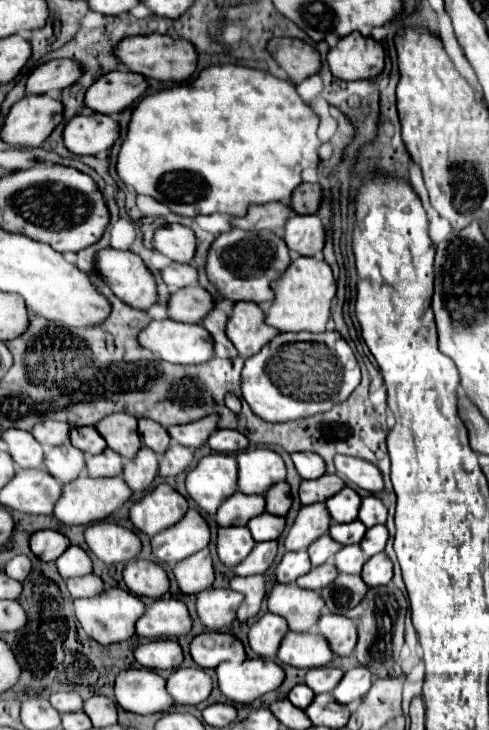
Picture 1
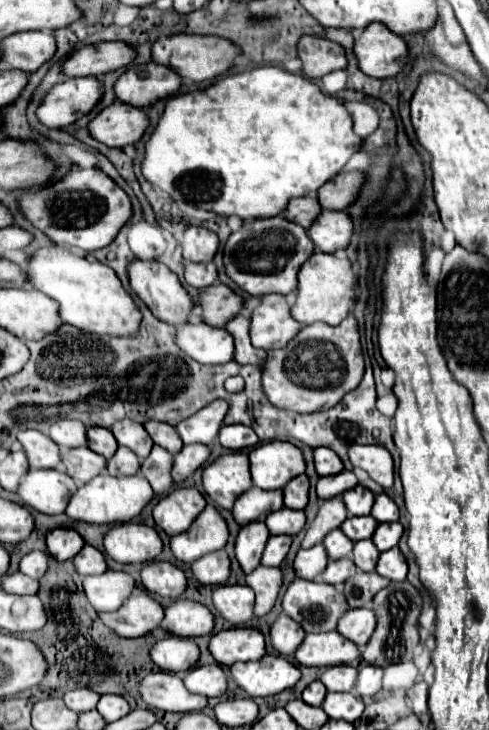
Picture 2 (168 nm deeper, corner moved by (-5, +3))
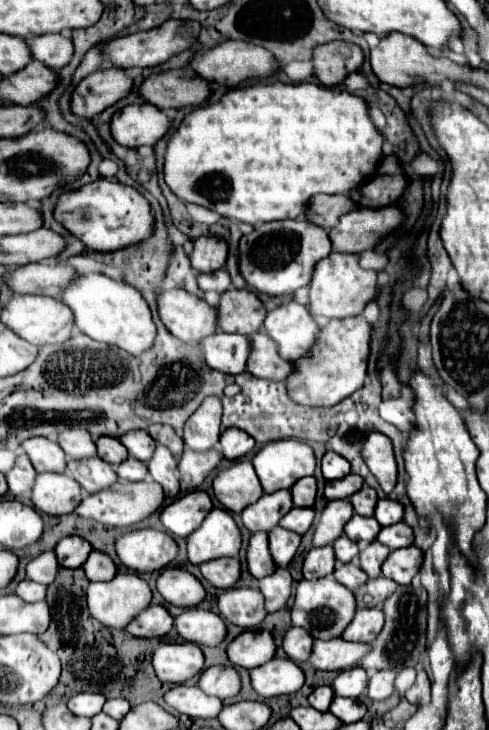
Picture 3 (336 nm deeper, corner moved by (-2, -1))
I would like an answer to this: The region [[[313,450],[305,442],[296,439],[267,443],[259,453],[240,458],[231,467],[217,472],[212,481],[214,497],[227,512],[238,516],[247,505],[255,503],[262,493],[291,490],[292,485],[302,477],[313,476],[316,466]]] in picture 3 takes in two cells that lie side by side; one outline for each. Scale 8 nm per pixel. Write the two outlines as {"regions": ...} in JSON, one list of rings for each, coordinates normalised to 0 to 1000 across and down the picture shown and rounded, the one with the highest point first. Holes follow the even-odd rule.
{"regions":[[[[595,601],[546,607],[530,621],[513,623],[538,674],[595,671],[618,653],[640,652],[646,638],[640,616],[624,605]]],[[[511,626],[491,627],[479,633],[472,640],[444,647],[434,659],[434,673],[454,696],[487,707],[540,674]]]]}

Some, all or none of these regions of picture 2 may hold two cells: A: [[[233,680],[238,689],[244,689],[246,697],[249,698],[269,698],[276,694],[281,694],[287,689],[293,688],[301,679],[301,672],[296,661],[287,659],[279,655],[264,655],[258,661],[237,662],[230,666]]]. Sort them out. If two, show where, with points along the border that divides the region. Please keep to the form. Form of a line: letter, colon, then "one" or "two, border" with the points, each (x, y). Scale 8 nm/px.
A: one

